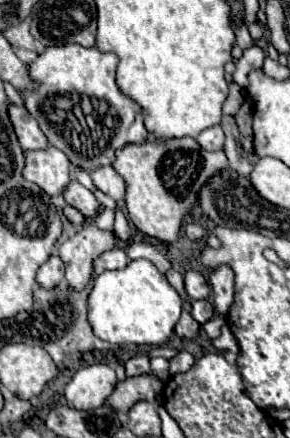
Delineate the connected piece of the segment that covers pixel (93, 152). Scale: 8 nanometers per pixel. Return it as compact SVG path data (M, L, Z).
M64 44L64 46L46 46L42 54L30 64L30 80L40 84L36 90L22 90L26 110L36 118L40 130L48 138L48 144L62 150L72 166L82 170L98 170L102 166L110 166L116 160L116 150L138 144L146 140L146 128L142 122L140 108L132 104L116 86L114 74L118 66L116 54L104 54L98 48L84 48L80 44Z

